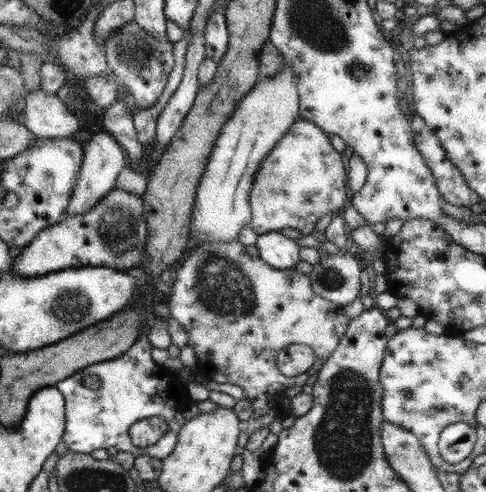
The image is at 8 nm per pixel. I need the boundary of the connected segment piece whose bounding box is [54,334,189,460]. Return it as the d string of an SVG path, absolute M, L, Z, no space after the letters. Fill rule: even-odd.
M145 334L139 336L131 343L131 346L120 354L117 358L107 359L103 362L91 363L75 371L71 376L60 380L54 384L54 387L63 395L64 398L64 431L62 440L68 451L88 454L97 450L97 448L109 448L113 446L119 452L131 452L133 456L147 455L151 458L163 460L173 450L176 436L180 426L185 422L181 413L189 404L189 398L186 394L186 385L180 379L176 371L161 367L151 360L149 351L151 344ZM87 374L98 376L101 384L98 389L91 391L83 387L82 378ZM145 417L161 417L167 423L167 432L153 446L139 448L129 442L128 428L134 422Z

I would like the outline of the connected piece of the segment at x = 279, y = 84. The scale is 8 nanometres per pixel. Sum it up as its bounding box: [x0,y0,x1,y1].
[189,62,298,244]

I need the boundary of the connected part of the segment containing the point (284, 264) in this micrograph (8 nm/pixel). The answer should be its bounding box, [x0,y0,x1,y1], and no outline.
[254,231,300,270]

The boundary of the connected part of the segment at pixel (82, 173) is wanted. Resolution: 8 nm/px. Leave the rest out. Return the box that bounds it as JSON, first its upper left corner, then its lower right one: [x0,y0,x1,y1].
[66,132,125,214]

